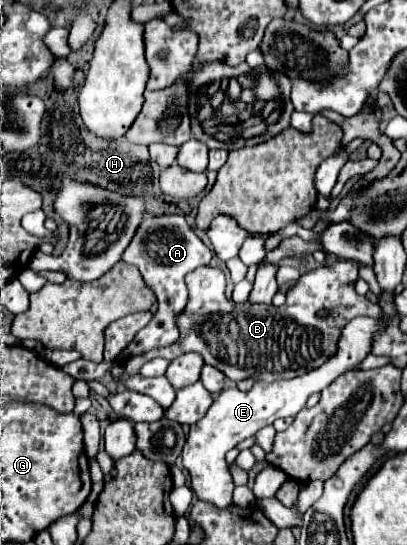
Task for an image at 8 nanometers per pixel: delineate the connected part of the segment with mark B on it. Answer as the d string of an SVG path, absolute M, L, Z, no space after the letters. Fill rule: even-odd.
M345 260L335 262L329 268L315 268L309 274L303 274L299 282L287 292L287 302L281 308L229 302L225 298L223 270L211 266L197 268L185 278L189 288L189 302L179 322L181 338L173 346L151 350L139 358L125 362L125 372L121 378L139 374L141 368L131 368L131 362L141 366L143 362L157 356L175 360L185 352L199 352L205 364L219 368L233 382L245 378L273 382L305 374L321 366L321 362L333 354L337 348L337 338L349 320L355 316L381 316L381 308L377 304L355 292L353 284L357 280L357 268L357 264ZM321 308L329 308L331 314L327 320L315 316L315 312Z

